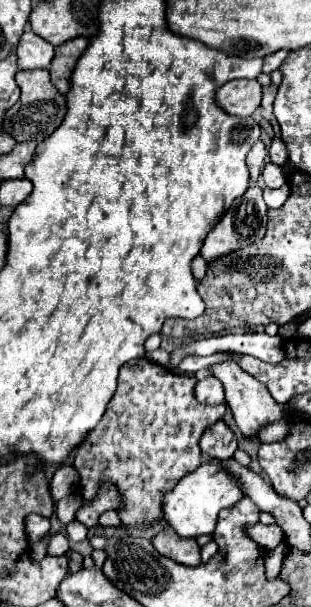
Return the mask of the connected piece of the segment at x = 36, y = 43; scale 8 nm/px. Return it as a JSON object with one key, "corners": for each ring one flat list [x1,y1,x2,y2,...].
{"corners":[[27,28,17,44,17,64,19,70,35,70,35,68,47,68,53,60,55,48,43,40,41,36,33,34,31,28]]}

